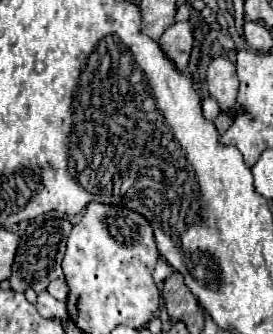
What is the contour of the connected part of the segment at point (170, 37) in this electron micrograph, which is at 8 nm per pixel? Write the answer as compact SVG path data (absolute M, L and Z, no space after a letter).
M182 21L170 25L164 35L158 41L164 55L176 65L176 69L182 73L188 67L190 49L192 49L192 23Z

